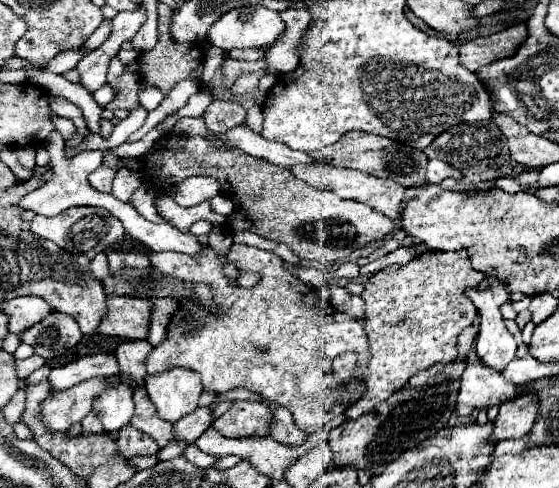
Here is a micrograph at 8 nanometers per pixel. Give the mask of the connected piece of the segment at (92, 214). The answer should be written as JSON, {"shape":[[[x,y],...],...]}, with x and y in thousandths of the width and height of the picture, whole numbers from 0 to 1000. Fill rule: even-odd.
{"shape":[[[131,424],[98,445],[66,441],[55,453],[55,473],[66,477],[73,490],[98,494],[109,510],[116,510],[123,518],[141,518],[159,531],[166,531],[174,518],[188,514],[191,506],[199,506],[209,494],[234,490],[231,477],[224,473],[224,465],[216,461],[216,453],[209,453],[199,436],[188,436],[188,428],[174,428],[174,424]]]}

